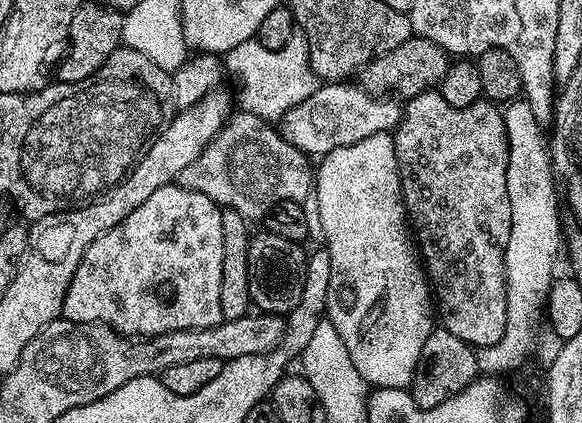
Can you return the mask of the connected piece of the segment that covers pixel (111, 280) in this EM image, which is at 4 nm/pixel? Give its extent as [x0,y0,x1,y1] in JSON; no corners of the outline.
[61,182,223,337]

